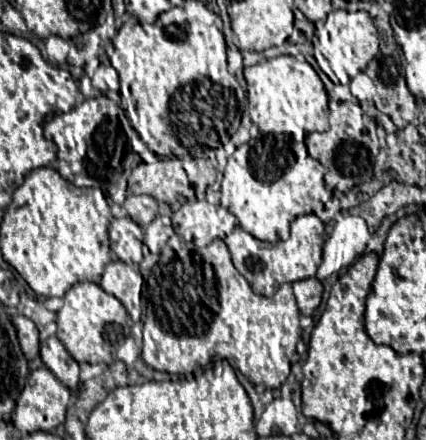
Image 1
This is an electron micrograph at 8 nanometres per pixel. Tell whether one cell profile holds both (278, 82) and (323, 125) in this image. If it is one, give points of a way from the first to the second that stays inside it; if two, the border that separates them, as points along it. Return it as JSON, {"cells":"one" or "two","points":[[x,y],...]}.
{"cells":"one","points":[[282,82],[294,105],[303,110]]}

